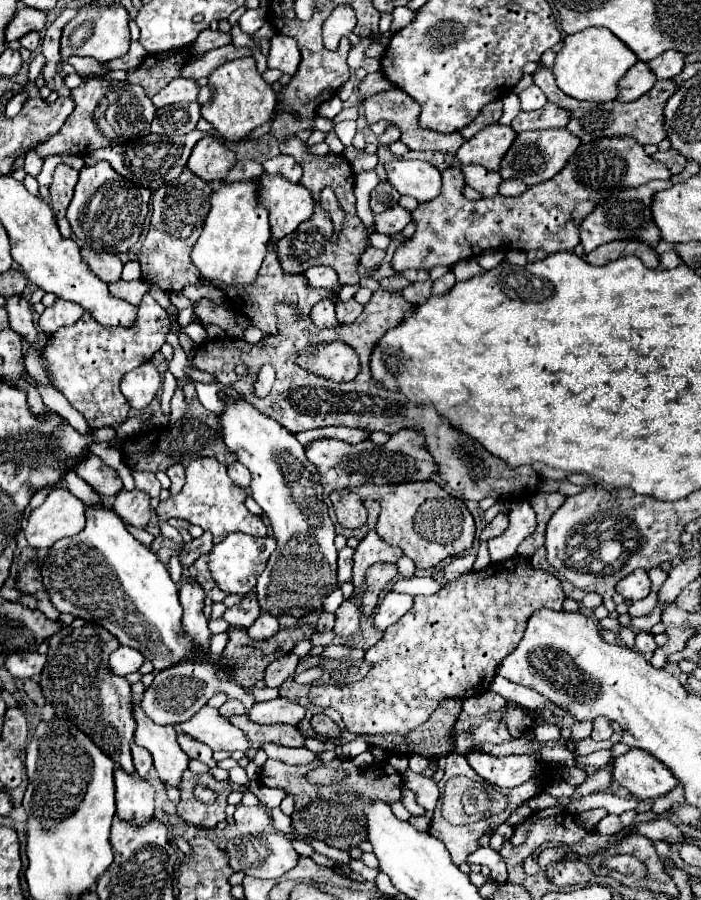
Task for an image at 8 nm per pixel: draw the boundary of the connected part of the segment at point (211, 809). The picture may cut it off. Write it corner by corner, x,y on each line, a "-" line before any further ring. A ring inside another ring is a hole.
186,771
180,785
180,803
178,803
178,815
196,827
216,827
220,821
226,819
226,807
228,807
228,795
232,793
230,781
216,781
210,773
196,775
192,771
-
206,785
216,793
214,803
202,803
194,797
194,787

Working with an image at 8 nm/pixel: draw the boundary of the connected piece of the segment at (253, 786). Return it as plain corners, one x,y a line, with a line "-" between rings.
257,781
250,782
250,790
255,796
257,796
262,805
271,809
279,807
281,801
286,796
286,792
283,789
268,788
264,785
262,786
261,783

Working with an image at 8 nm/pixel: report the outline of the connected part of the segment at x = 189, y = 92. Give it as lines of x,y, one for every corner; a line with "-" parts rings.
178,77
170,81
162,91
158,91
152,97
152,103
156,107
166,107
172,103
190,103
190,101
196,101
198,93
200,93
200,85
194,79

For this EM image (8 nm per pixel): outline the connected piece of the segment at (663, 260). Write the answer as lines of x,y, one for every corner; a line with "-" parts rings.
674,249
662,251
662,255
660,255
660,267
662,267
662,269
674,269
674,267
678,267
680,263
682,263
682,259
678,257
678,253
676,253

